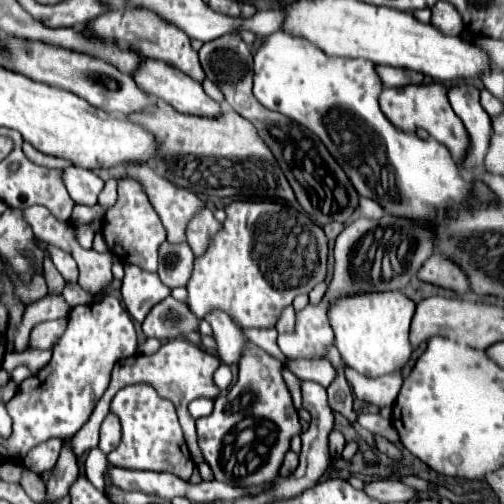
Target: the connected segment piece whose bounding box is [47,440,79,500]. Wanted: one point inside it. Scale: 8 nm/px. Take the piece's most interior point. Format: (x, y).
(65, 472)

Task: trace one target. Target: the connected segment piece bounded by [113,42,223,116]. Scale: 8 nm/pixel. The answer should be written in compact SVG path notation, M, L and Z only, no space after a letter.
M113 42L117 48L121 50L131 50L133 54L139 56L139 66L131 72L131 78L139 84L139 88L143 88L143 92L147 92L147 96L155 96L155 98L161 98L165 100L167 104L171 104L177 112L183 112L183 114L195 114L195 116L219 116L223 112L221 104L217 104L215 100L211 100L205 92L203 92L203 86L189 78L187 74L183 74L179 68L167 64L167 62L161 62L161 60L153 60L153 58L145 58L143 54L139 54L135 48L127 48L125 44L119 44L119 42Z

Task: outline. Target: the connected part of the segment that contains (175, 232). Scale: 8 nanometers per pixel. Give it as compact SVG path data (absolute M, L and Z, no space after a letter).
M127 164L127 176L129 174L137 174L137 182L161 216L167 230L167 240L171 244L185 242L187 222L203 206L201 200L193 192L157 176L149 164Z

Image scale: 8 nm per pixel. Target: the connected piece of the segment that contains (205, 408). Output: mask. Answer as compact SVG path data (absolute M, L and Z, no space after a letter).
M197 398L189 404L189 412L193 418L201 418L201 416L207 416L207 412L211 412L211 404L213 400L205 400L205 398Z

